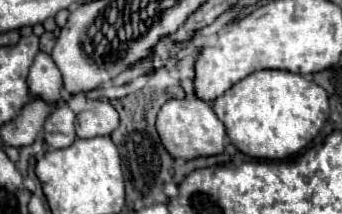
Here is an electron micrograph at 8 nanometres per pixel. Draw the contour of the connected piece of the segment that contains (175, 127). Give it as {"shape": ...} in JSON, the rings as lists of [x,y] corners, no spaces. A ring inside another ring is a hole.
{"shape":[[[182,98],[182,100],[170,100],[166,102],[156,118],[156,130],[160,134],[162,146],[172,158],[182,160],[194,160],[200,156],[216,156],[224,152],[224,124],[214,114],[212,106],[198,100],[198,98]]]}

